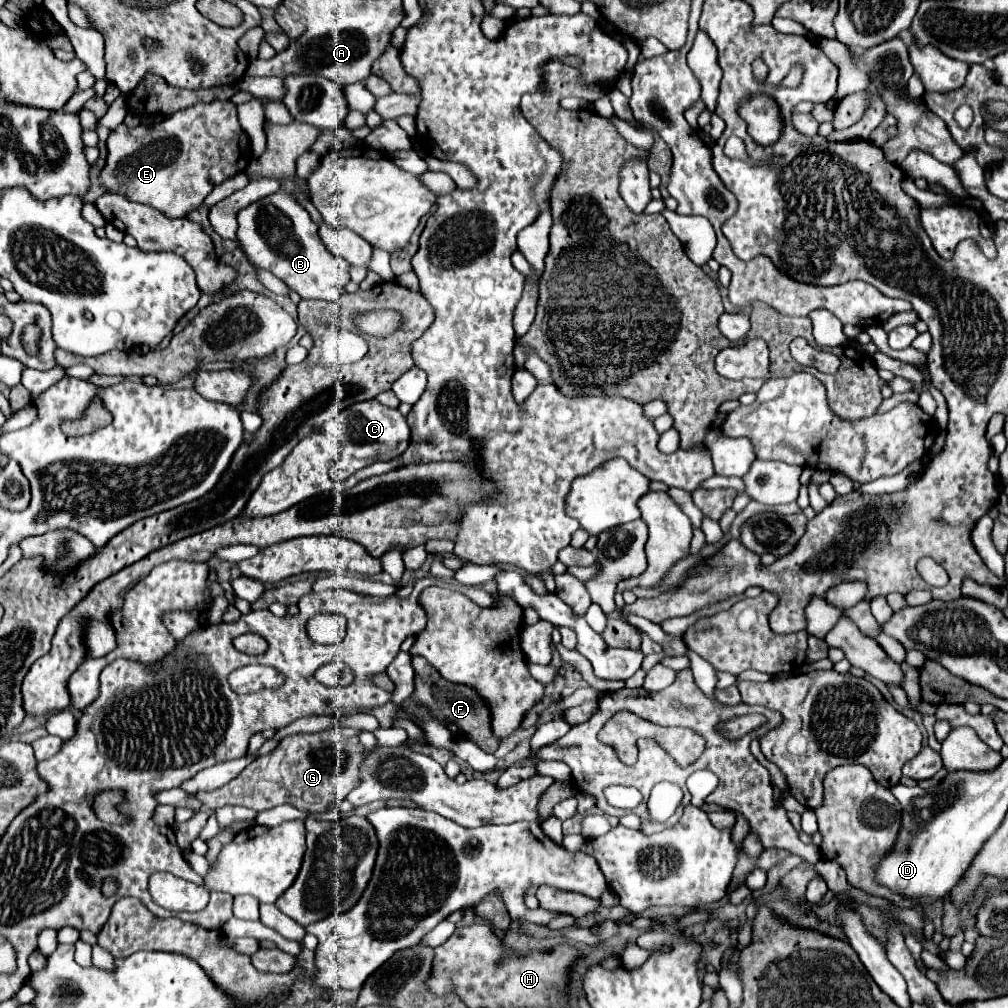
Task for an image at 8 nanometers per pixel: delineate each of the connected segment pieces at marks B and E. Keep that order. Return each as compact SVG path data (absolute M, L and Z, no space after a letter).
M278 191L242 209L238 213L236 239L252 265L274 273L302 299L338 301L346 293L344 287L350 281L352 265L326 249L318 235L318 225L312 223L308 211L302 209L286 191Z
M212 101L180 109L178 113L166 117L162 123L154 127L138 125L136 129L128 129L126 125L120 125L108 137L108 161L100 179L108 187L108 191L120 193L138 203L148 203L154 209L164 211L168 217L176 219L200 207L216 185L242 173L248 167L250 159L252 159L252 147L238 123L234 103Z

